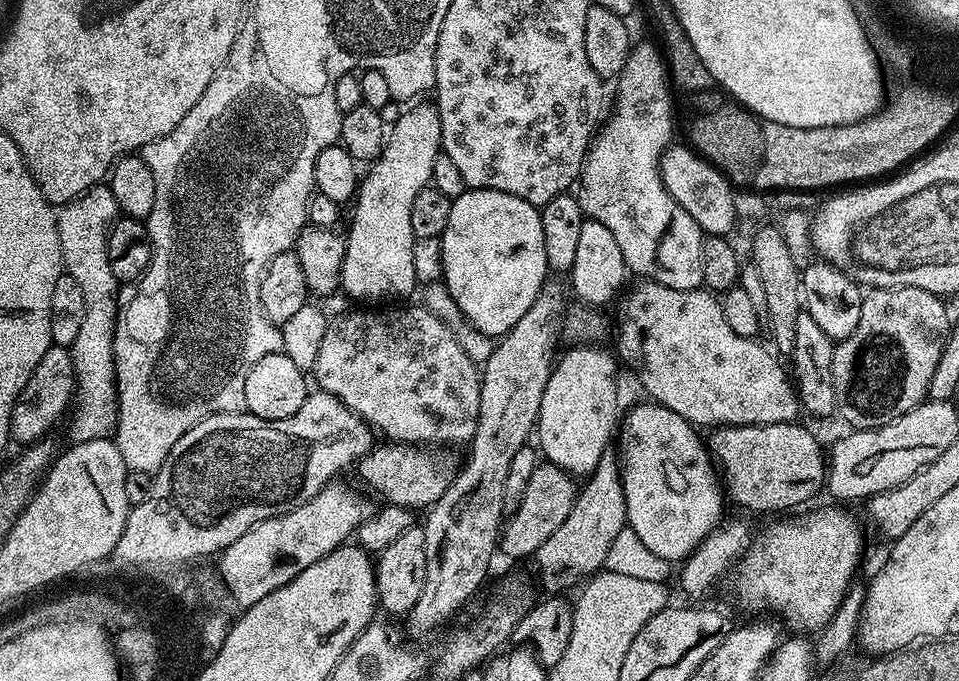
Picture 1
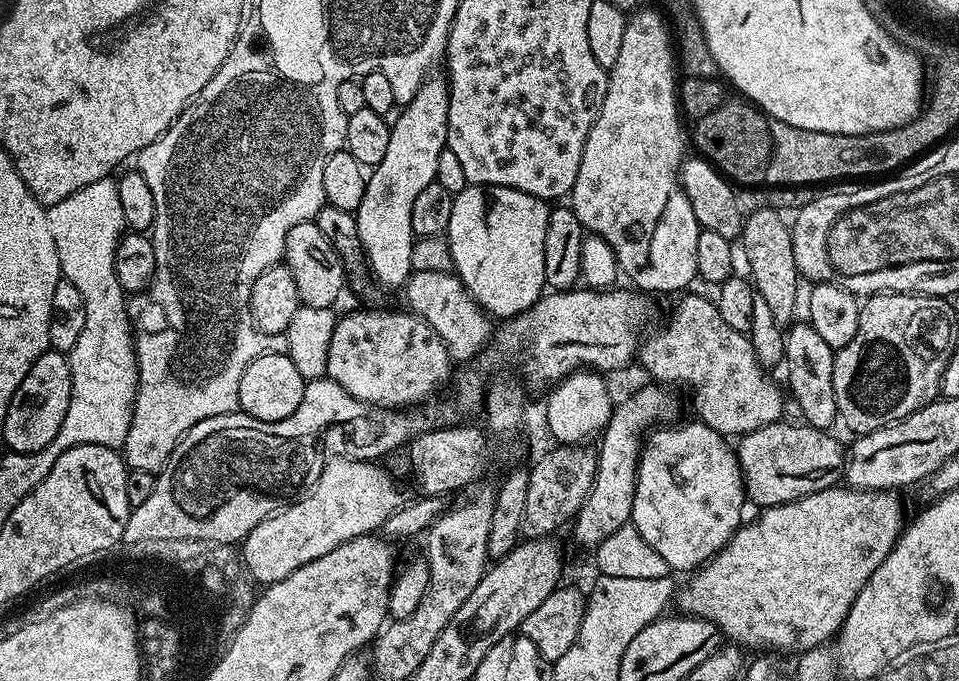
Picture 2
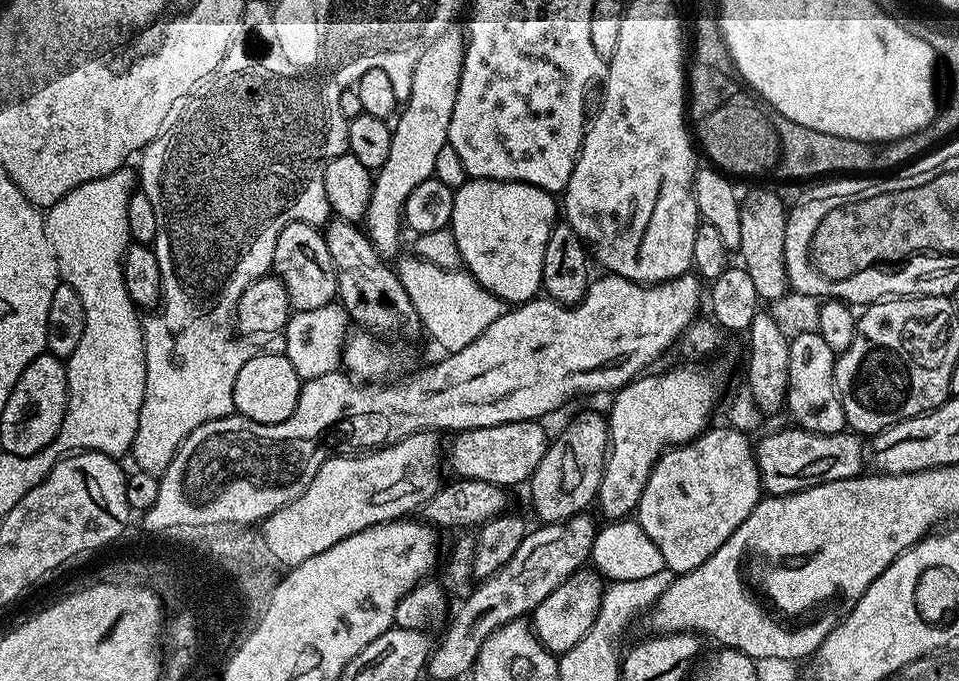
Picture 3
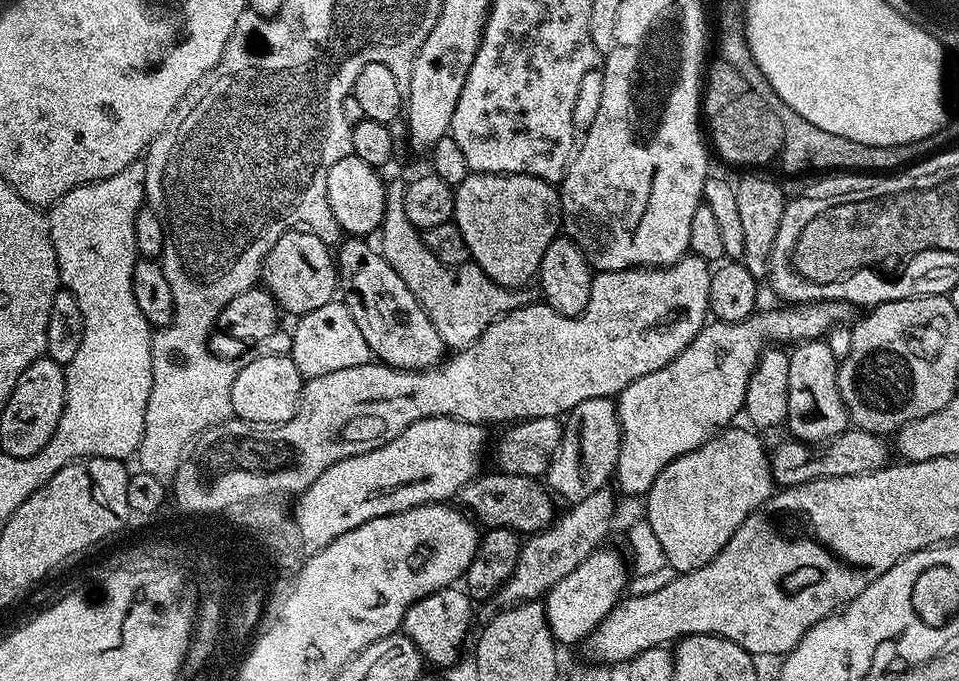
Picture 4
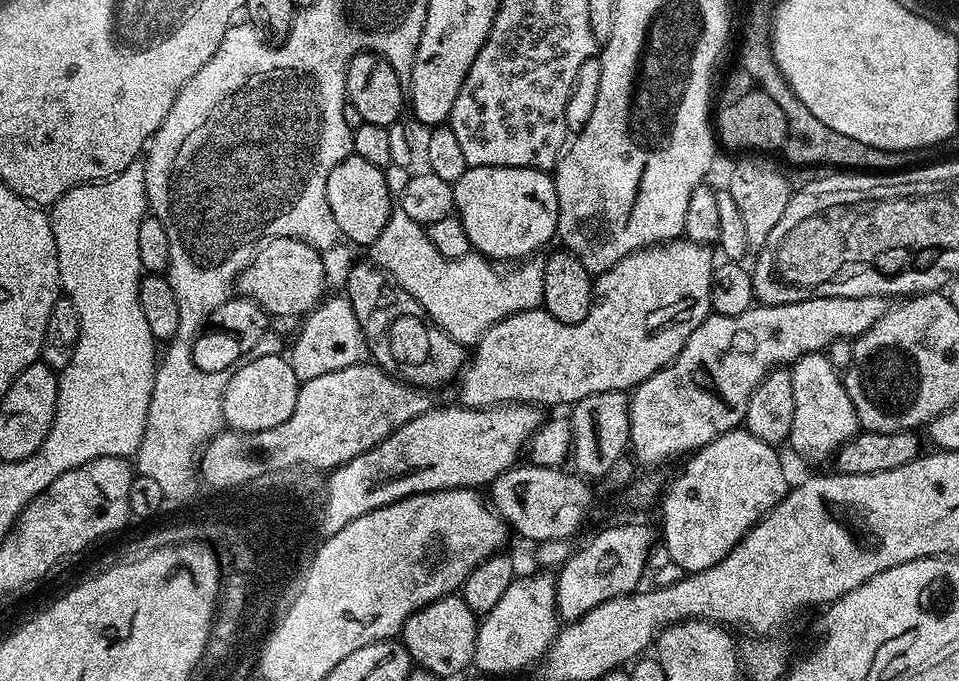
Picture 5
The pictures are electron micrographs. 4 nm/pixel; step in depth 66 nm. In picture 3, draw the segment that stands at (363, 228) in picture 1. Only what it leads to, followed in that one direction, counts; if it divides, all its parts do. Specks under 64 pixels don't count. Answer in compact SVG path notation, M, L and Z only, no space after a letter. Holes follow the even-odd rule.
M453 26L443 32L430 44L426 54L418 58L418 66L414 68L414 86L410 86L410 98L399 109L392 130L390 158L386 158L372 182L366 231L372 244L385 258L395 257L401 251L400 228L402 232L404 203L410 190L414 190L418 182L433 179L438 150L448 143L450 114L454 114L454 102L458 99L458 82L462 78L464 61L465 37L458 28Z

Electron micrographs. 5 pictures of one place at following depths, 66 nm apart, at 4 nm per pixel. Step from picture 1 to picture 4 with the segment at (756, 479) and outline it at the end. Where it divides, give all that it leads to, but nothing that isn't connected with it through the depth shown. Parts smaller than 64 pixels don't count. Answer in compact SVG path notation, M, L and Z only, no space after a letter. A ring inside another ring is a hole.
M855 426L845 428L833 440L825 440L823 444L805 444L803 440L788 438L785 444L771 449L772 479L784 488L795 488L811 480L870 474L879 468L887 468L890 463L890 444L884 440L887 439L883 435Z

